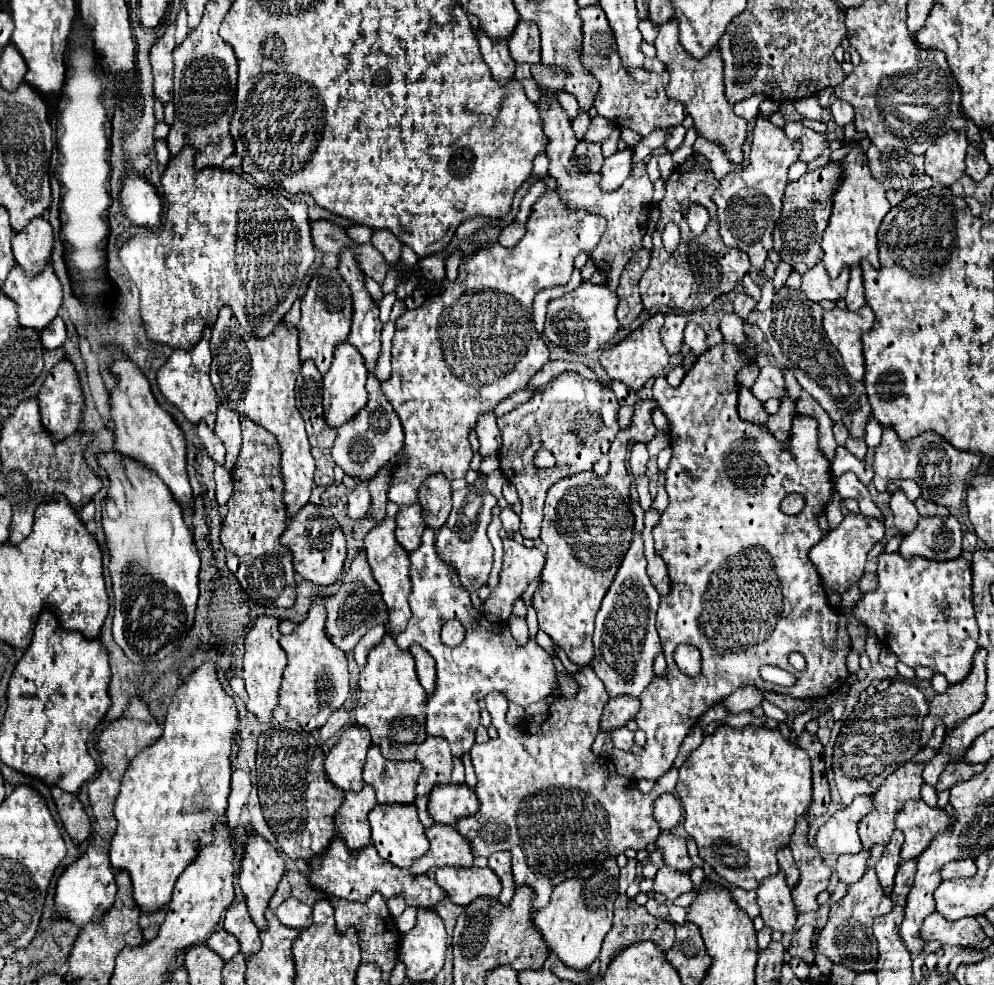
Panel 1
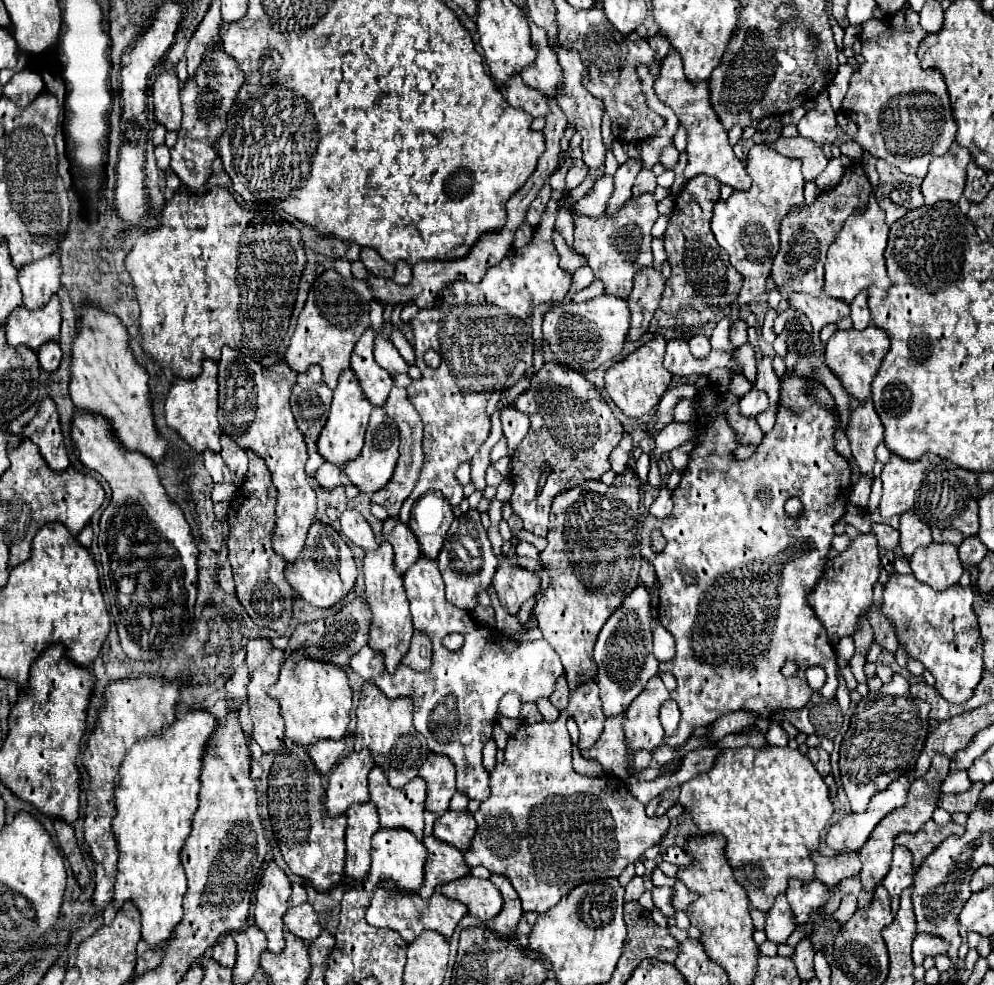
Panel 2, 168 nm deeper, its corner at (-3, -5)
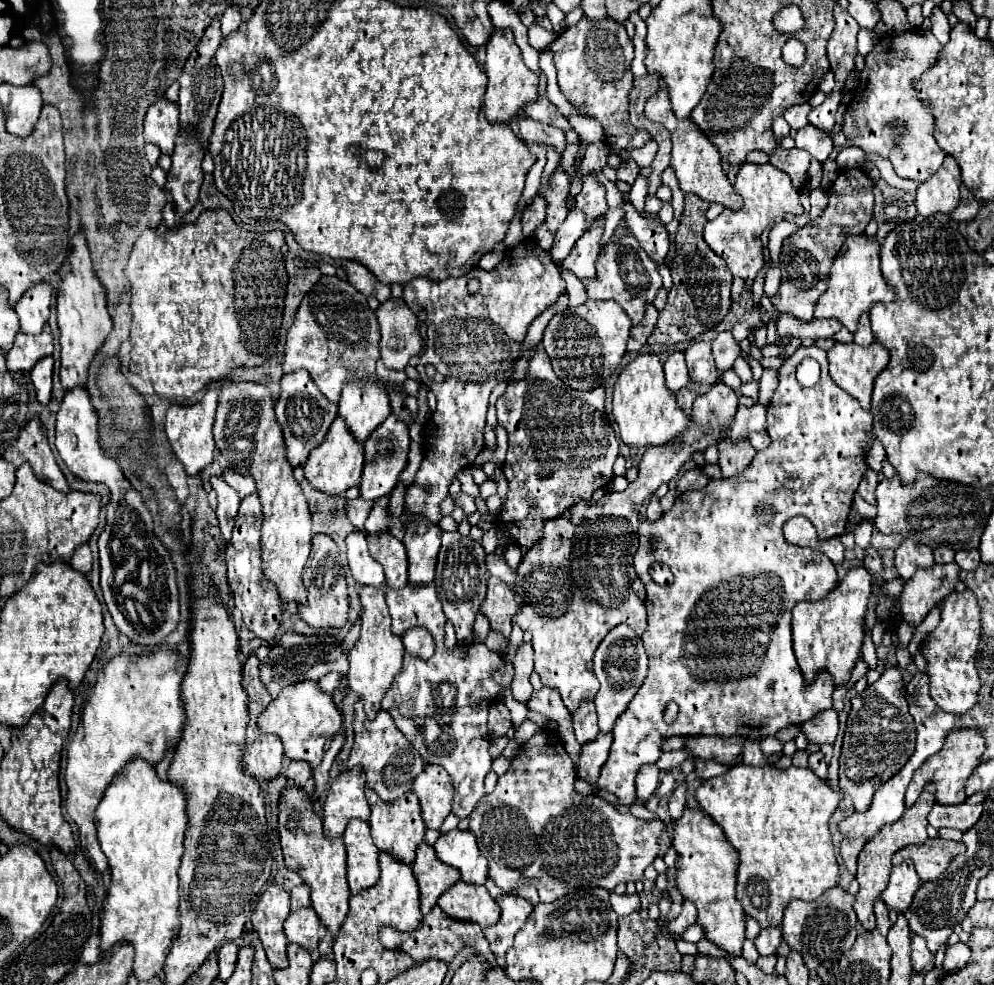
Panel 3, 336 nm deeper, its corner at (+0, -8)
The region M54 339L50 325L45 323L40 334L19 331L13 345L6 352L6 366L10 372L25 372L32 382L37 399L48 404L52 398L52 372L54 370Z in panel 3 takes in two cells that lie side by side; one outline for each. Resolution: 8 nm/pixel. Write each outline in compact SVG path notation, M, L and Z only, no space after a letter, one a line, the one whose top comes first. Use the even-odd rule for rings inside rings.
M48 323L43 325L41 333L37 335L19 331L11 350L6 352L6 366L10 372L23 371L28 374L39 359L52 355L53 350L54 339Z
M45 356L35 363L35 367L28 372L29 381L32 382L37 399L41 404L48 404L52 398L52 372L54 370L53 356Z

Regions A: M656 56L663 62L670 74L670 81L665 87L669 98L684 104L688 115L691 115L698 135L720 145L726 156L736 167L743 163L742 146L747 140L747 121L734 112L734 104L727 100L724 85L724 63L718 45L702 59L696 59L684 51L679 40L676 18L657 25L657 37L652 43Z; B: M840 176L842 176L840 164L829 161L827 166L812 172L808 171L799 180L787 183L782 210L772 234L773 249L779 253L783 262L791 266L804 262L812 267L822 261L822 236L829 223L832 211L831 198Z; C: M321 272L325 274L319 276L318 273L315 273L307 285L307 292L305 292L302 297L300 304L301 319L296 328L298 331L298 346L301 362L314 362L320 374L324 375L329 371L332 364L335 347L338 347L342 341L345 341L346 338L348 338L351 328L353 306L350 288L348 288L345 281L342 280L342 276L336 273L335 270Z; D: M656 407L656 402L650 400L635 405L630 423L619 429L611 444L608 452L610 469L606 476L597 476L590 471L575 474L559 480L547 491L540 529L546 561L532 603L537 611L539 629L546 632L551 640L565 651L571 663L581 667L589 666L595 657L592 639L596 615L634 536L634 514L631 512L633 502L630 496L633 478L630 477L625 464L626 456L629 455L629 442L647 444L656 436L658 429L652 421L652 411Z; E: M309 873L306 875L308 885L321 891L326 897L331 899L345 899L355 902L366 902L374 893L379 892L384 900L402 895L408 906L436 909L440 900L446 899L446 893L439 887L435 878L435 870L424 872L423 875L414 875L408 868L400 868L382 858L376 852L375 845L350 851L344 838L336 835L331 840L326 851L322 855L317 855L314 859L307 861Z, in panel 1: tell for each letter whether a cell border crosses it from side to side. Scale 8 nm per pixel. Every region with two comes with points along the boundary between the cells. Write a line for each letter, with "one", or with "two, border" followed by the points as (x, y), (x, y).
A: one
B: one
C: one
D: one
E: one

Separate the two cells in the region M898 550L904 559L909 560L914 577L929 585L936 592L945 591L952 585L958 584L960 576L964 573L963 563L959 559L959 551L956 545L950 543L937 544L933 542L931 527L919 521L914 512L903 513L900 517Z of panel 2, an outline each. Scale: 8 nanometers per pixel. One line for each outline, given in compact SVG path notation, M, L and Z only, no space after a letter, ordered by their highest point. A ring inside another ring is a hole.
M914 512L903 513L900 517L898 550L909 560L916 548L927 547L933 542L931 527L919 521Z
M932 542L927 547L916 548L909 563L914 577L936 592L958 584L965 570L959 559L958 547L950 543Z

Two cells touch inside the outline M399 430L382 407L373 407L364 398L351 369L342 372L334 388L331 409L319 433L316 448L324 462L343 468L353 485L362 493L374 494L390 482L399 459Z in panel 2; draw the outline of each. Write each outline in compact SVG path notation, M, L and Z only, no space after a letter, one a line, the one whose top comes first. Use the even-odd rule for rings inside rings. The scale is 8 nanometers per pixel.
M351 369L342 372L338 385L334 388L331 409L324 424L322 432L319 433L316 448L324 462L332 463L336 467L345 468L346 464L361 454L365 443L365 433L373 406L364 398L362 389L359 387L356 375Z
M373 407L361 454L346 464L343 470L360 492L374 494L390 482L399 459L399 445L399 430L394 420L387 417L387 413L382 407Z

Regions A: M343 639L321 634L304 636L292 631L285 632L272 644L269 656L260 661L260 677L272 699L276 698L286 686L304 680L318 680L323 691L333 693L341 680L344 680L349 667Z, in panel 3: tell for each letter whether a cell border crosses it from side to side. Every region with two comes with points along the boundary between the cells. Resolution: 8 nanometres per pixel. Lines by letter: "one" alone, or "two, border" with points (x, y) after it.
A: two, border (344, 676), (339, 671), (331, 671), (318, 681)

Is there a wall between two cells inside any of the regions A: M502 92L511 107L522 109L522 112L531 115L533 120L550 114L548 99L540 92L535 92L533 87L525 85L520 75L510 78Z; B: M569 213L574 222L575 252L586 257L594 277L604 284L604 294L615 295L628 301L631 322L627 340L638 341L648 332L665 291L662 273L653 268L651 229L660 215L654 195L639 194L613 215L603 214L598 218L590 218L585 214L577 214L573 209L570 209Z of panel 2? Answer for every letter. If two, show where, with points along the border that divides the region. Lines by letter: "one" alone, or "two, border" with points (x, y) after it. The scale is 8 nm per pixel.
A: one
B: two, border (652, 268), (643, 268), (634, 276), (632, 289), (627, 300)

